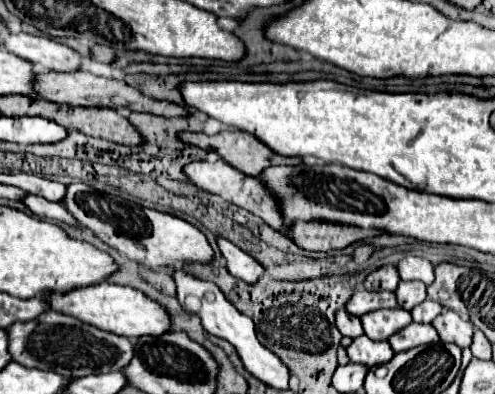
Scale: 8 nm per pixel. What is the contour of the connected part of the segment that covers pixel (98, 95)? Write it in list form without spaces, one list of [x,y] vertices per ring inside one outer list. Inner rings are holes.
[[[88,71],[42,73],[38,75],[38,89],[42,89],[44,99],[52,103],[66,103],[70,107],[108,107],[108,109],[136,109],[138,107],[138,89],[126,85],[124,81],[98,77]]]

